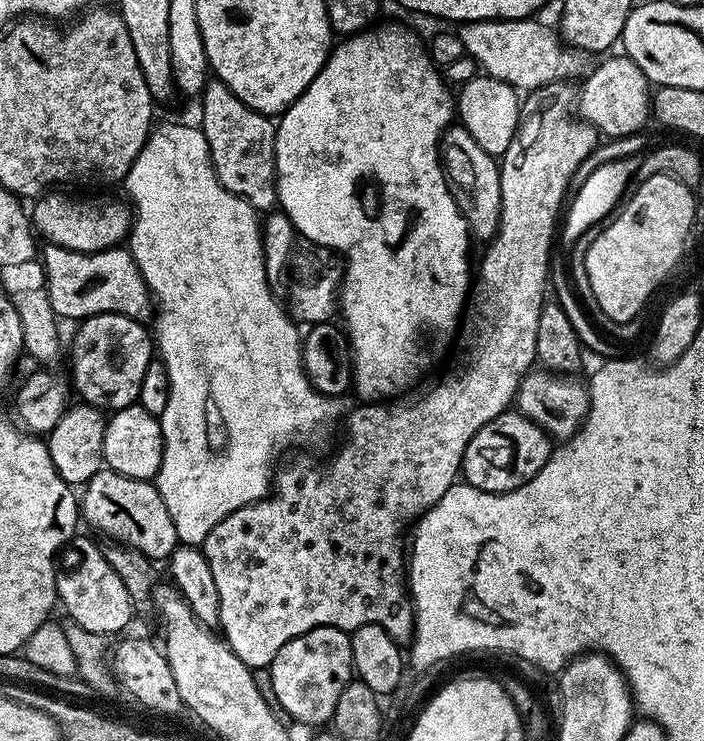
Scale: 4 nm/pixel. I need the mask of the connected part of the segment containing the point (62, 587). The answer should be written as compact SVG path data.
M84 544L80 548L84 557L80 565L73 572L57 575L56 594L59 603L64 604L68 611L68 620L73 624L82 626L84 630L97 632L99 636L111 637L111 632L123 633L128 623L132 620L134 603L130 594L123 585L122 578L114 572L110 562L103 557L101 549L92 544Z

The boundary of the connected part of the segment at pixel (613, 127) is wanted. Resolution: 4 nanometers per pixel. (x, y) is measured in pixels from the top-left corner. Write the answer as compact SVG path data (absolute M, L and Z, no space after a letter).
M609 55L583 77L578 88L578 115L591 124L604 138L617 138L639 133L652 116L652 92L646 74L629 56Z

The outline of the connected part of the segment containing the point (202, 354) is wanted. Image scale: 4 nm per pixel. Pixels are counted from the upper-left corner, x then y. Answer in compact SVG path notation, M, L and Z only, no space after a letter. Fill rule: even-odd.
M157 123L149 132L138 158L130 166L122 184L123 187L128 187L129 198L127 197L127 199L130 201L131 211L134 213L130 229L130 241L132 240L130 251L136 259L136 265L146 286L152 291L156 311L154 348L159 359L166 366L166 374L170 378L170 399L166 402L166 410L158 417L160 429L164 435L164 453L160 473L154 478L154 483L162 494L162 502L166 502L166 510L170 510L170 518L174 518L177 541L181 544L200 546L210 534L210 530L214 530L214 526L218 526L218 522L222 522L222 518L234 514L234 510L238 510L242 506L253 504L255 500L267 497L270 491L270 481L274 476L272 463L287 448L292 448L295 444L301 444L304 448L316 448L319 444L327 442L328 435L331 434L332 427L336 424L336 419L338 419L337 424L341 419L341 401L330 396L321 396L312 389L312 384L306 378L300 353L301 329L296 329L299 328L297 321L292 319L286 311L285 305L273 296L268 288L261 217L256 209L251 208L242 198L230 194L230 190L226 190L222 186L222 182L218 182L212 165L212 156L208 152L208 143L199 127L191 128L188 124ZM162 240L168 240L168 257L152 256L152 250Z

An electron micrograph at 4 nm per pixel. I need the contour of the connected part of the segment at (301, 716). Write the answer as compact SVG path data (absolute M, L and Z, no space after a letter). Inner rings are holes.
M315 628L282 646L272 660L272 692L276 695L275 703L285 708L300 724L324 724L331 721L334 710L338 706L338 698L342 698L342 690L346 690L348 681L353 679L352 637L341 628Z

